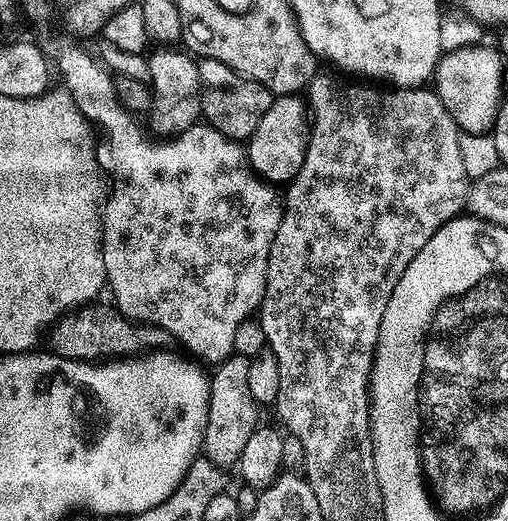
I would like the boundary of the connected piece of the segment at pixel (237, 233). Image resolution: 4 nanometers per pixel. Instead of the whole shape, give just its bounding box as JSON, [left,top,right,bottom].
[55,46,282,363]

